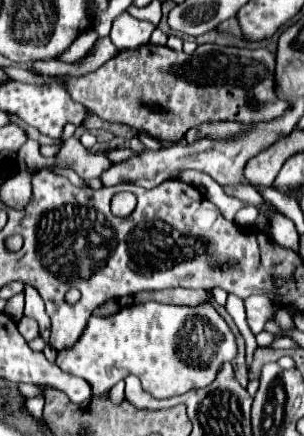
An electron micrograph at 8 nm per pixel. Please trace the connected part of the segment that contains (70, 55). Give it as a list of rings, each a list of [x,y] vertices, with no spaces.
[[[90,28],[82,32],[80,36],[74,40],[74,43],[72,43],[62,55],[58,55],[56,59],[58,59],[58,61],[72,63],[72,61],[76,61],[76,59],[83,58],[98,39],[98,34],[92,29],[93,28]]]

